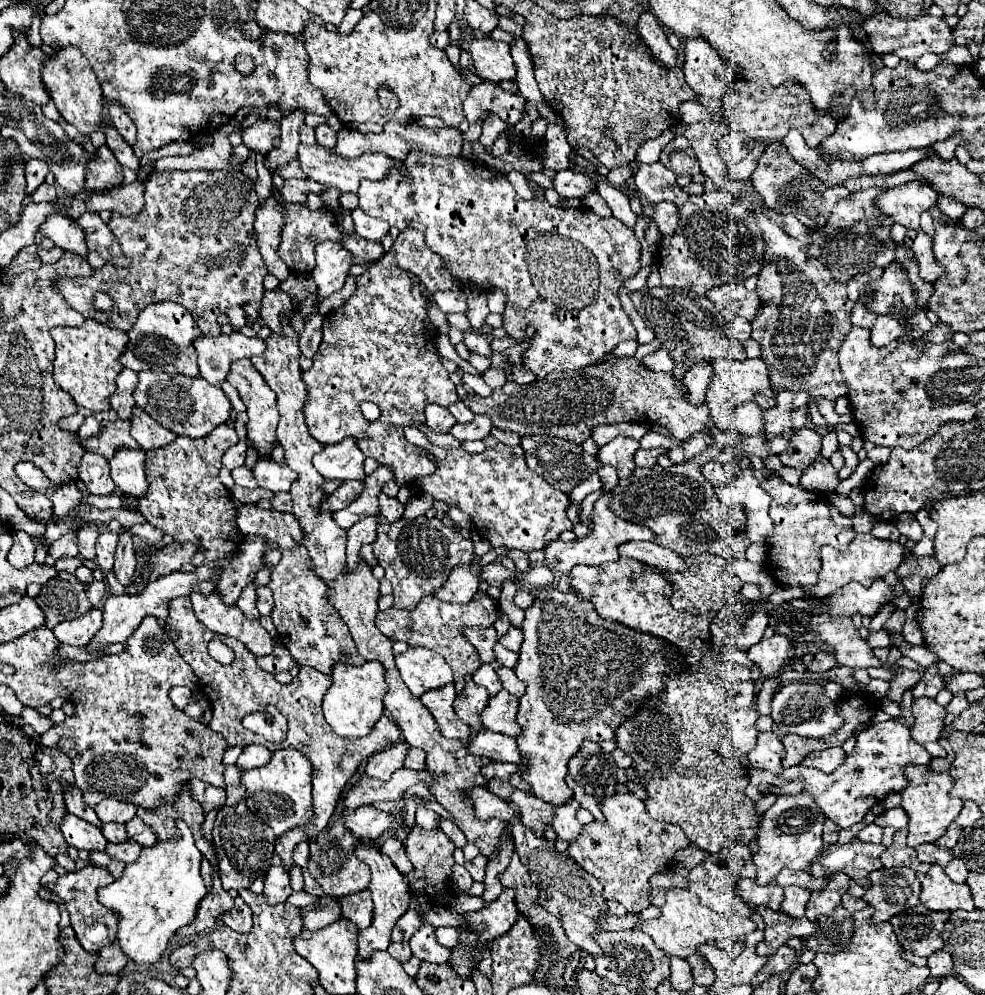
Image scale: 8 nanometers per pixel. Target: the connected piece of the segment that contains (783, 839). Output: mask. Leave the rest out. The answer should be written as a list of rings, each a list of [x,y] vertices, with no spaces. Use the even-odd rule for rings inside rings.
[[[800,791],[796,795],[778,795],[776,803],[764,813],[760,827],[758,827],[758,845],[760,849],[752,855],[754,863],[758,867],[756,881],[760,885],[768,885],[776,879],[780,869],[808,869],[812,861],[822,853],[824,841],[822,841],[822,825],[826,817],[822,809],[818,807],[816,799],[808,791]]]

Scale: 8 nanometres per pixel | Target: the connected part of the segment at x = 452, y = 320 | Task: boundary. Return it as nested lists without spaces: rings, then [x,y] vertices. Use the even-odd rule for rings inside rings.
[[[450,313],[446,314],[446,318],[450,326],[457,327],[462,331],[474,331],[464,314]]]

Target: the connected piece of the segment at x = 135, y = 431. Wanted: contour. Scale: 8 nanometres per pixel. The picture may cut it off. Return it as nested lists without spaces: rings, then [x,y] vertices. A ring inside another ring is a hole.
[[[134,409],[134,413],[132,413],[130,435],[140,443],[140,447],[144,451],[166,447],[168,443],[172,443],[176,439],[176,433],[164,429],[160,423],[156,423],[144,411],[138,411],[138,409]]]

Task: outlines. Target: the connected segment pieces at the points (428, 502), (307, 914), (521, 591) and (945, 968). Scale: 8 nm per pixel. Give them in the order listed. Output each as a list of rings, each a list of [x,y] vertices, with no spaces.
[[[422,495],[409,500],[405,506],[403,518],[416,519],[416,517],[425,515],[426,511],[433,506],[434,500],[430,495]]]
[[[322,895],[318,903],[302,907],[302,917],[304,917],[304,929],[310,931],[322,929],[340,919],[340,899]]]
[[[518,585],[518,591],[516,591],[516,597],[514,597],[514,603],[516,603],[520,609],[526,609],[532,601],[534,601],[534,595],[532,595],[528,589],[524,589],[522,585]]]
[[[948,951],[934,953],[934,955],[928,957],[928,967],[930,967],[930,975],[936,977],[936,979],[946,977],[946,975],[952,975],[952,969],[954,969],[952,955]]]

